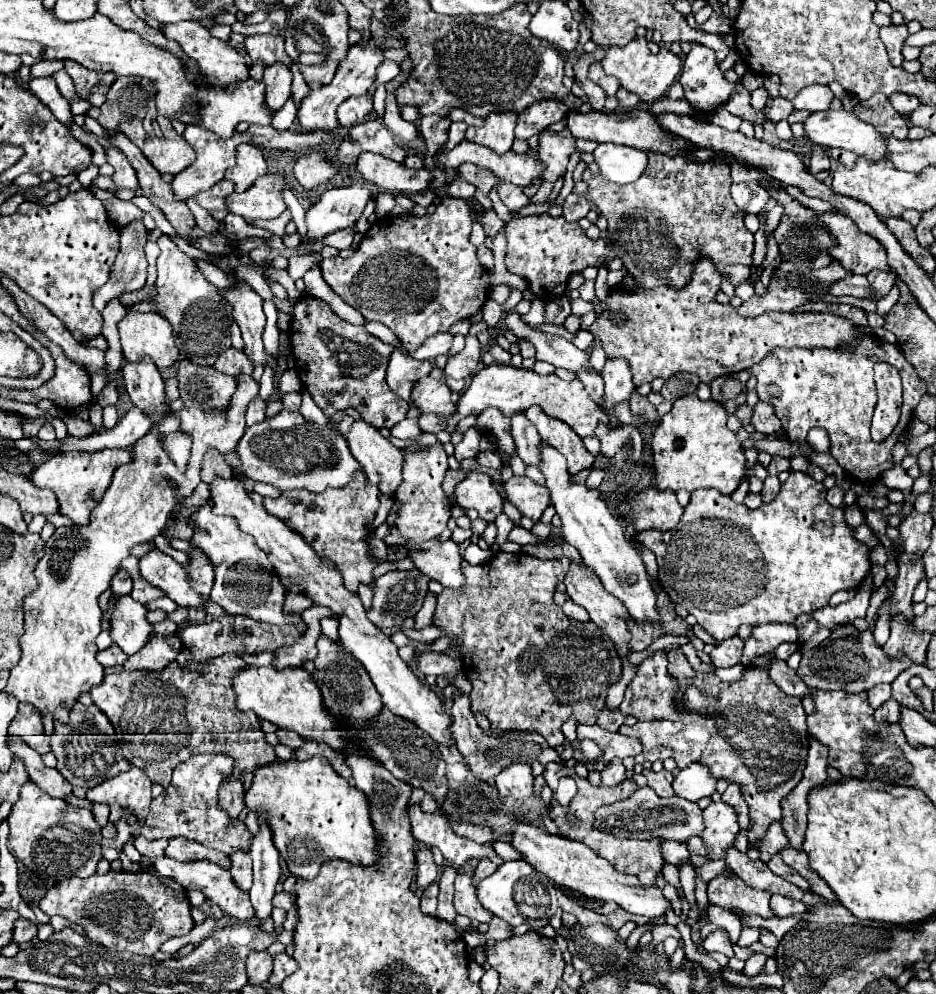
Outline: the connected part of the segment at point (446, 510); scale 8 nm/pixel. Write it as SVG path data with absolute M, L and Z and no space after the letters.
M440 442L404 454L402 466L402 484L394 494L394 506L388 514L386 524L390 526L390 534L384 540L388 546L394 542L426 542L434 536L440 536L446 530L446 522L450 518L450 504L442 490L442 480L448 470L448 456Z

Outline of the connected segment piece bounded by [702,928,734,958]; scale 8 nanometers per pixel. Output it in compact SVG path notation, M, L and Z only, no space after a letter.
M720 928L718 932L712 932L712 934L702 942L702 948L708 950L708 952L722 952L722 954L726 954L728 958L734 956L732 944L730 944L730 940L728 940L728 936L726 936L726 930L722 930L722 928Z

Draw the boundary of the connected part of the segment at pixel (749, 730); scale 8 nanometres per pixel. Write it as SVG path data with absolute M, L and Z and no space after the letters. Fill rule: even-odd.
M680 650L668 652L668 674L678 680L676 708L684 714L682 720L654 720L636 722L634 726L620 728L622 734L638 736L644 746L644 756L652 764L656 760L672 758L678 768L698 762L706 764L714 778L736 782L742 788L742 796L748 804L750 844L762 840L768 824L782 818L782 798L802 780L808 754L808 730L806 714L800 698L790 698L770 680L760 666L748 666L738 682L722 682L714 674L694 672L688 658ZM686 686L698 686L704 694L718 698L718 710L714 718L690 714L684 698ZM766 716L786 722L788 726L770 726Z

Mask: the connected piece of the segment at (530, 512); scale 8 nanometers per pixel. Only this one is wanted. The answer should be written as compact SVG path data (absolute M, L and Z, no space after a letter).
M512 476L502 484L502 488L506 492L506 498L522 512L522 516L532 518L534 522L538 522L542 512L552 504L550 490L526 476Z

